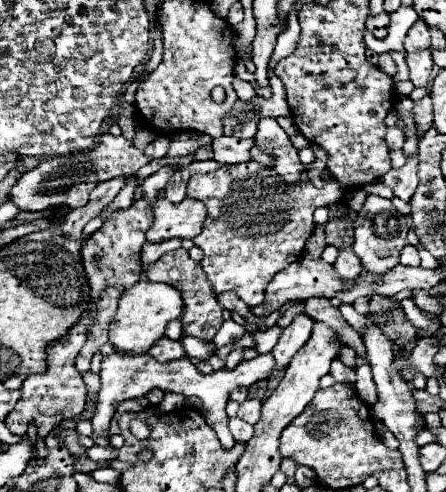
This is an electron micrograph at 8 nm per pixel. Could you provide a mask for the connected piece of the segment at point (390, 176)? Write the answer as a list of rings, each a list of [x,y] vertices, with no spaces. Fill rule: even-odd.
[[[417,154],[407,158],[405,166],[399,168],[399,170],[389,170],[385,176],[383,176],[383,182],[385,186],[389,186],[397,198],[409,202],[411,196],[415,194],[415,188],[419,184],[419,178],[417,178]]]

